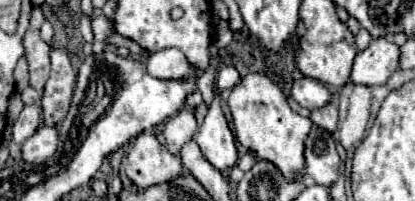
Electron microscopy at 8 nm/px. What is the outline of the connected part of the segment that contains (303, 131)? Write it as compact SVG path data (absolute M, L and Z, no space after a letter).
M251 72L243 76L241 82L231 90L231 96L227 102L233 114L235 136L247 150L251 150L261 160L273 162L287 178L293 178L295 172L303 172L303 164L305 164L303 142L313 122L297 114L287 104L287 98L277 84L273 84L265 74Z

